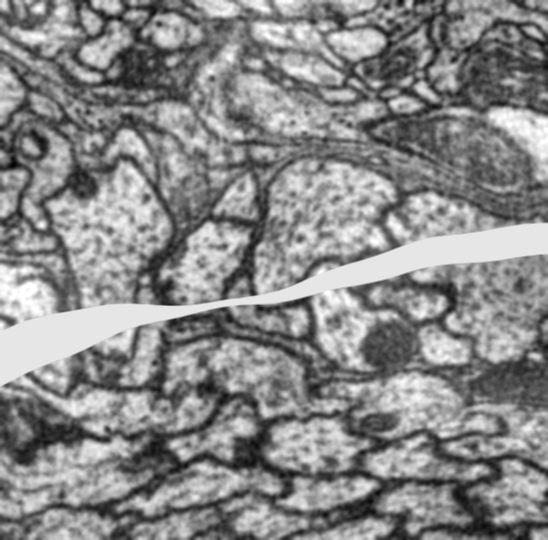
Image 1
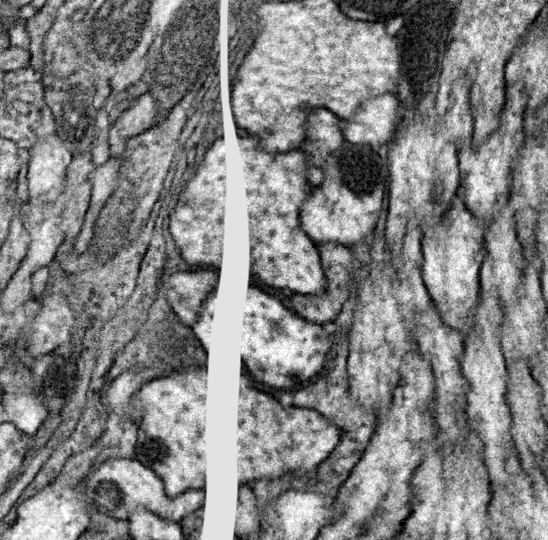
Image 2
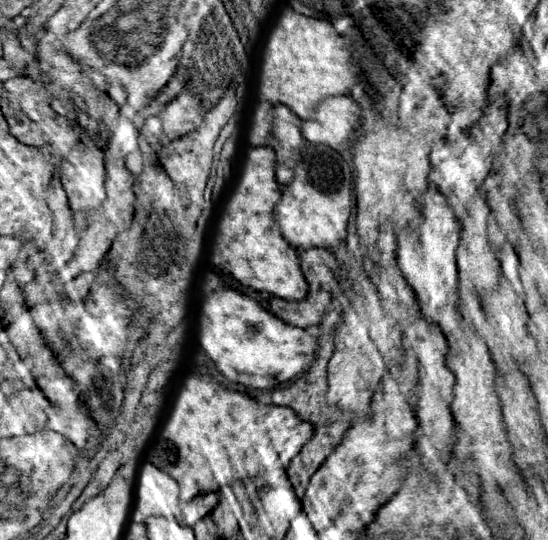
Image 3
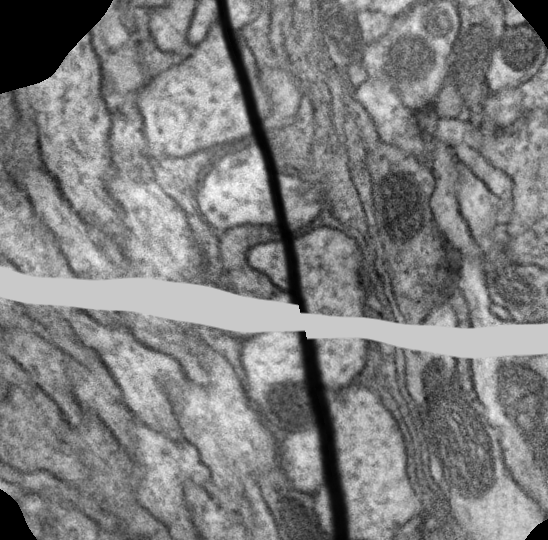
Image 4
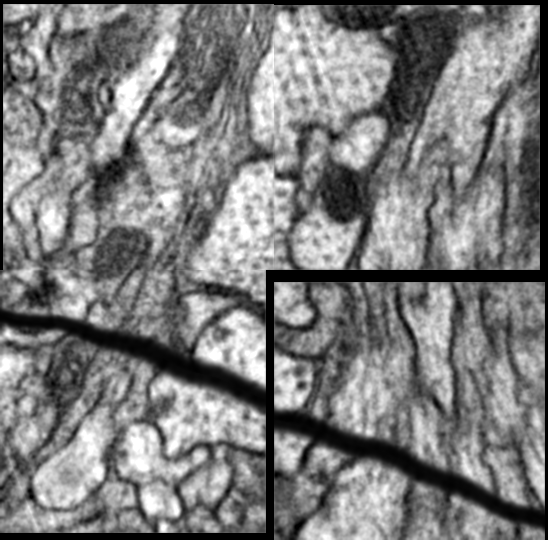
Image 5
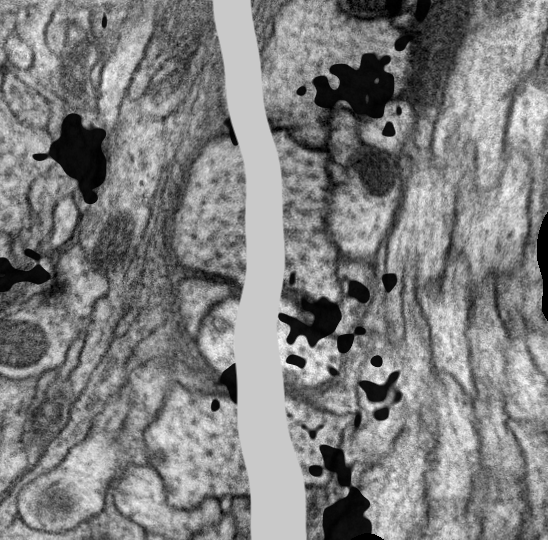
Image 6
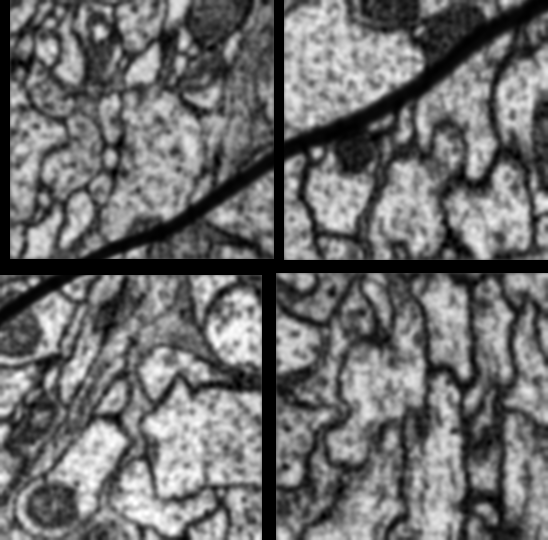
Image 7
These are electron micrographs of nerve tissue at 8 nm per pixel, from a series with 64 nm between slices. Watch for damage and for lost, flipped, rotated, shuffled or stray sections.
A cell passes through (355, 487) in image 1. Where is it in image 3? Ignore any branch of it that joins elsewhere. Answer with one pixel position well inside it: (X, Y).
(478, 263)

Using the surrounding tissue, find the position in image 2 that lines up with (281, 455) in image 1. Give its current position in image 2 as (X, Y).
(460, 284)

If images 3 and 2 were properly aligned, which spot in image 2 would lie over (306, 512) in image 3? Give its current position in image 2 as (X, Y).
(337, 519)

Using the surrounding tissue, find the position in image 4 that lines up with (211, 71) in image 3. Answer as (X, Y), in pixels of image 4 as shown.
(448, 402)

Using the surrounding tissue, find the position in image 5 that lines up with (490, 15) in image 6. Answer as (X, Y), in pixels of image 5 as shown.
(479, 34)

